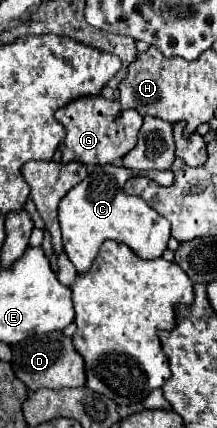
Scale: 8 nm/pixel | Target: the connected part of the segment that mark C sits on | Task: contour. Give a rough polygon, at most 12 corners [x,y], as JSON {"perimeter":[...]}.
{"perimeter":[[90,166],[62,198],[64,252],[90,270],[102,242],[144,260],[170,240],[168,220],[122,190],[136,174]]}

